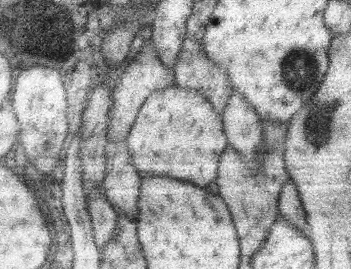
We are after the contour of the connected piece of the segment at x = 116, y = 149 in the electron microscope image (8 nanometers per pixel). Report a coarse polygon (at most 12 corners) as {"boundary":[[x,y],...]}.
{"boundary":[[107,142],[101,189],[136,220],[140,176],[125,142]]}

